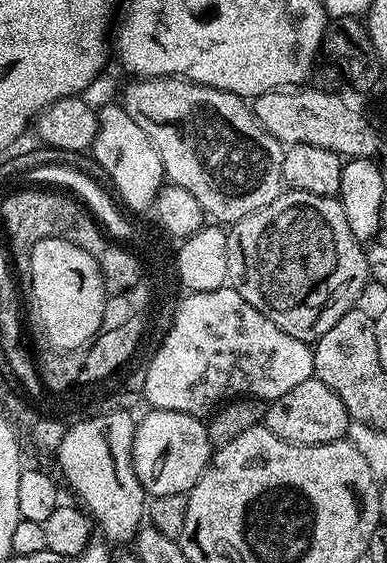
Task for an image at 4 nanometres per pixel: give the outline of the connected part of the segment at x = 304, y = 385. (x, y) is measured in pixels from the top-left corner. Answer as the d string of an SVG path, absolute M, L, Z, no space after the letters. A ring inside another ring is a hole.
M314 377L301 381L301 385L289 389L289 393L270 400L266 407L267 428L286 443L301 443L305 447L332 443L344 438L347 434L347 426L353 421L341 397L337 397L337 393L329 389L329 385Z

